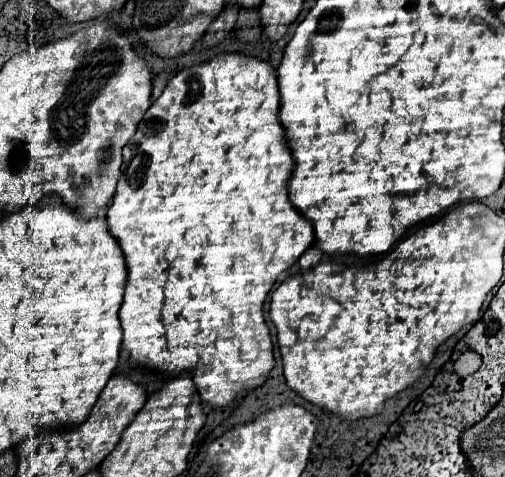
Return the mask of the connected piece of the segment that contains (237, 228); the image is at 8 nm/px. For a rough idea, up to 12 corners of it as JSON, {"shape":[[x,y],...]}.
{"shape":[[181,69],[107,209],[137,365],[263,385],[315,239],[277,73]]}

